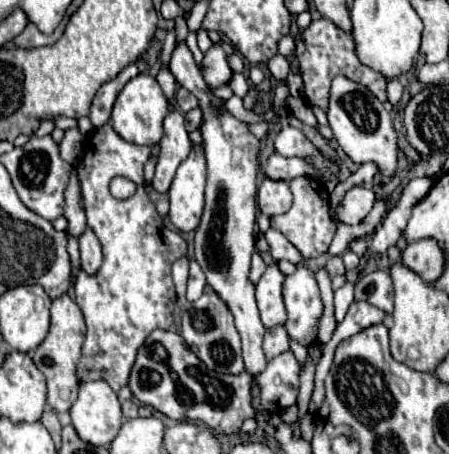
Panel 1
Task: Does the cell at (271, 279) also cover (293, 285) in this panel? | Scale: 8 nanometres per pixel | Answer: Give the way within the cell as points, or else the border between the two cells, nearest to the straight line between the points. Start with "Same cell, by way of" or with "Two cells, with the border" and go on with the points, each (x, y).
Two cells, with the border (284, 325), (287, 320), (286, 307), (284, 306), (284, 299), (282, 296), (282, 288), (285, 280), (285, 275)

